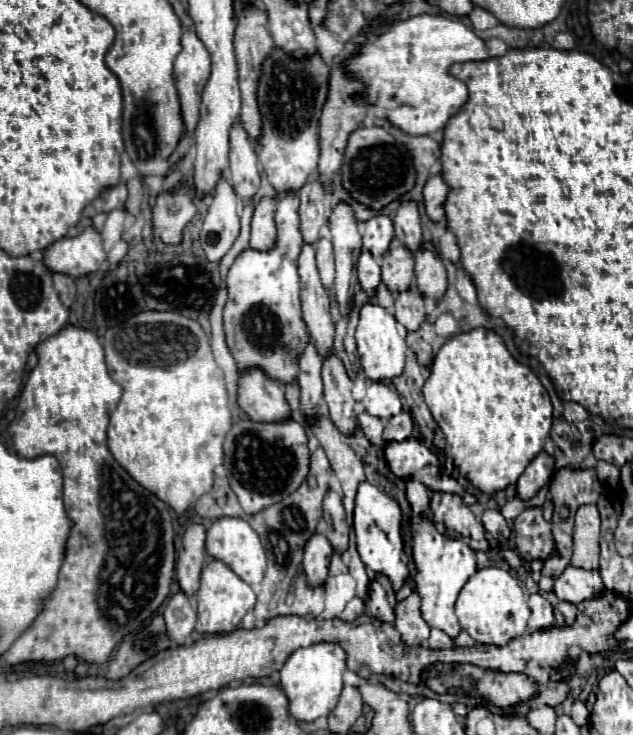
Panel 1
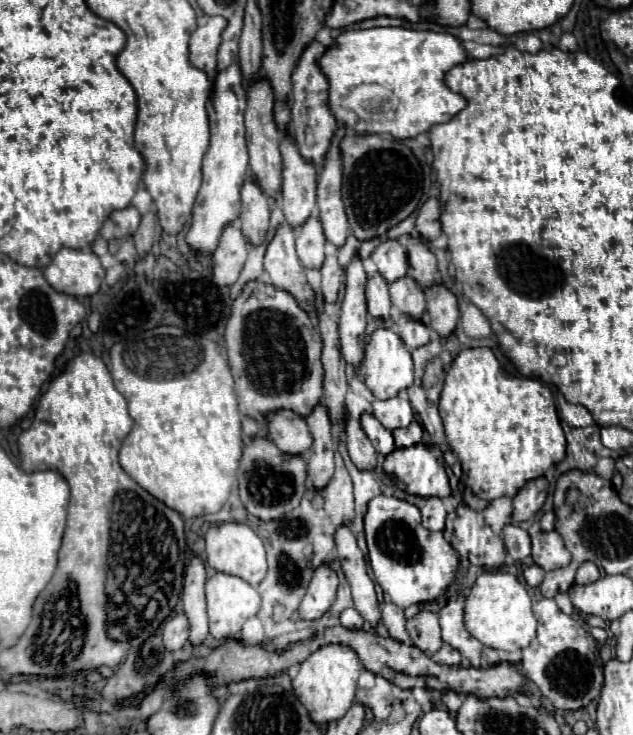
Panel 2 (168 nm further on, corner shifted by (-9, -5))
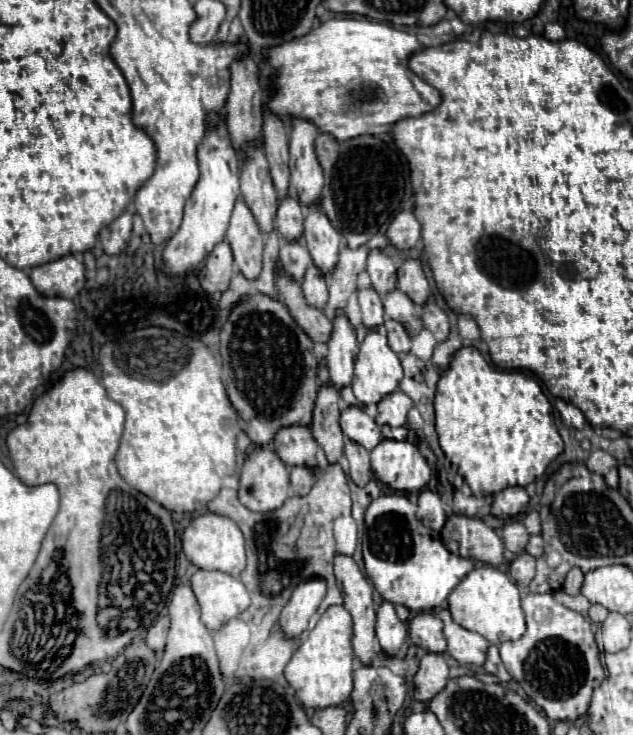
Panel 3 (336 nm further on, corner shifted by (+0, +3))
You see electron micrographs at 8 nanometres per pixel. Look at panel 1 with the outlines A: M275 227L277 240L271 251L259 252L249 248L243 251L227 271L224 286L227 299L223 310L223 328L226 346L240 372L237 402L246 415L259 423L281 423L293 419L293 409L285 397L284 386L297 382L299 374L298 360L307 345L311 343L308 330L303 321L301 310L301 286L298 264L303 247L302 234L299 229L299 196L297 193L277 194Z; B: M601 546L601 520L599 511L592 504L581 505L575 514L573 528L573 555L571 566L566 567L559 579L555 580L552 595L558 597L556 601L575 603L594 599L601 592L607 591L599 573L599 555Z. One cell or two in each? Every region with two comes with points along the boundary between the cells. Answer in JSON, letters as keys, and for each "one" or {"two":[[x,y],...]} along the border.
{"A":{"two":[[240,373],[250,367],[256,367],[282,385]]},"B":{"two":[[571,566],[585,568],[598,570]]}}

